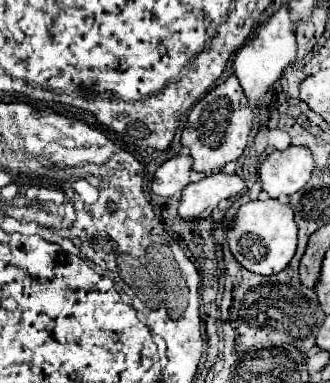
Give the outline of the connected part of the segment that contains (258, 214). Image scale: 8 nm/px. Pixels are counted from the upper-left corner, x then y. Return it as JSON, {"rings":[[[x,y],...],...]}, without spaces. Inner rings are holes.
{"rings":[[[254,200],[246,202],[238,208],[232,228],[226,232],[228,246],[232,256],[250,272],[270,276],[278,274],[288,266],[296,252],[296,240],[298,240],[298,226],[294,222],[294,212],[288,204],[282,204],[278,200]]]}

